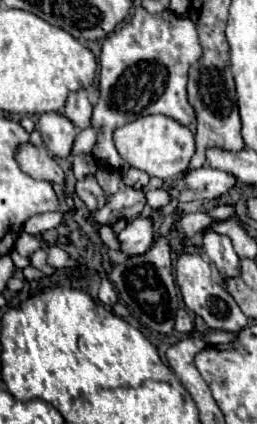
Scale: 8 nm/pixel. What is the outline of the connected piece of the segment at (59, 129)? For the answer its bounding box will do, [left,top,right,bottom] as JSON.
[37,112,79,158]

